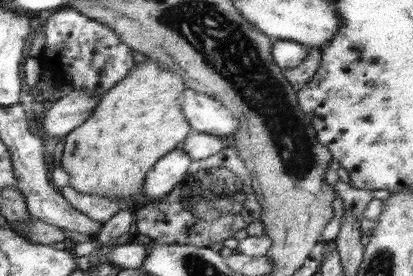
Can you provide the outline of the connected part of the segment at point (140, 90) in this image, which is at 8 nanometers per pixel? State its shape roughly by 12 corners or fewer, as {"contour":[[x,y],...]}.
{"contour":[[147,57],[65,136],[81,194],[132,200],[191,127]]}

